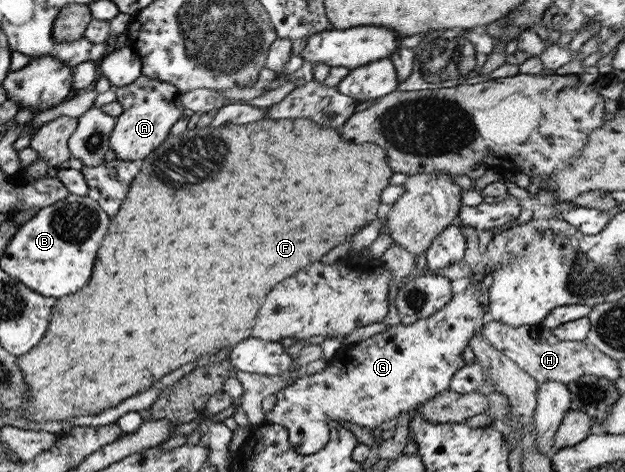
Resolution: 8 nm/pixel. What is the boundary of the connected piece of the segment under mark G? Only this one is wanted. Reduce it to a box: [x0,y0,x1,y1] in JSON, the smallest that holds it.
[262,262,496,456]

